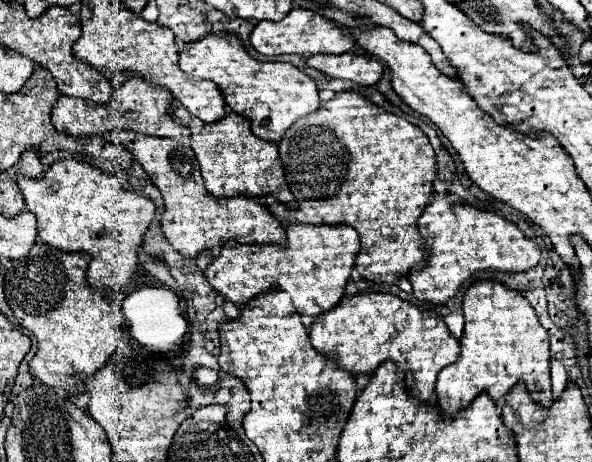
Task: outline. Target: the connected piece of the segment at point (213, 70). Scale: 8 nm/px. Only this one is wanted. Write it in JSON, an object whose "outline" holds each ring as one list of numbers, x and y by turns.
{"outline":[[211,33,195,41,195,45,187,45,179,55,179,67,187,77,213,81,221,89,231,111,249,117,253,133,269,143,279,143,299,117,315,113,321,107,317,85,311,77,291,63,255,61,237,37,225,33]]}

